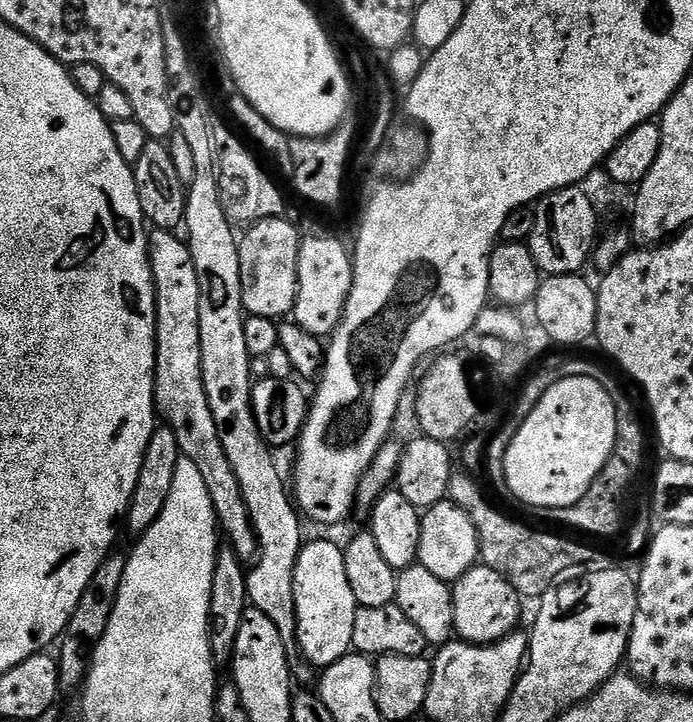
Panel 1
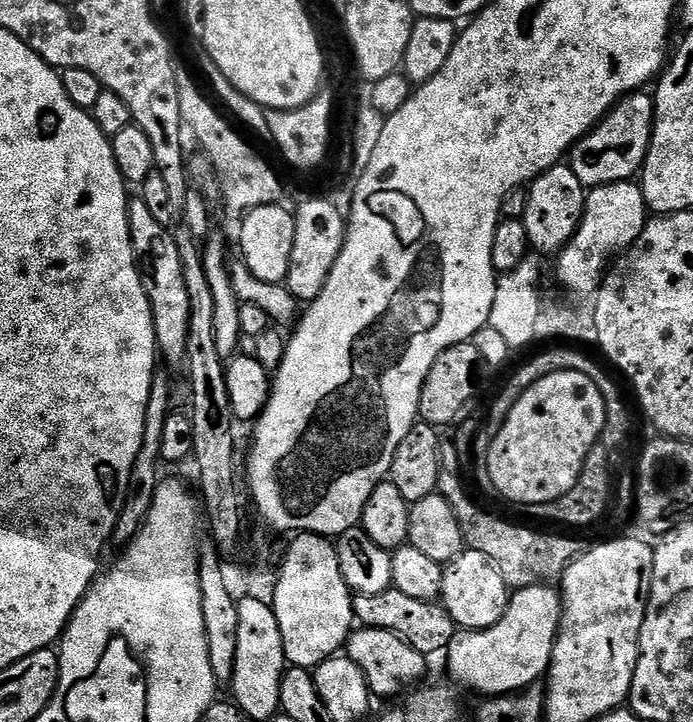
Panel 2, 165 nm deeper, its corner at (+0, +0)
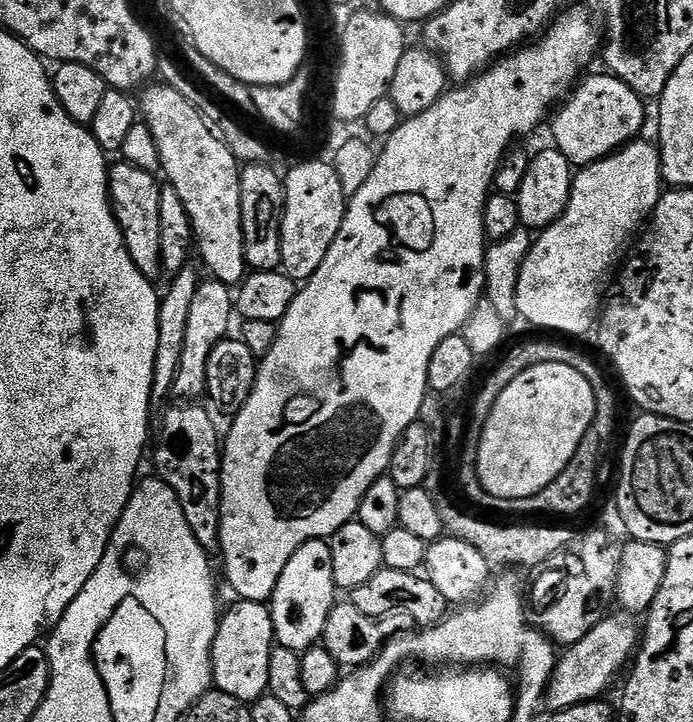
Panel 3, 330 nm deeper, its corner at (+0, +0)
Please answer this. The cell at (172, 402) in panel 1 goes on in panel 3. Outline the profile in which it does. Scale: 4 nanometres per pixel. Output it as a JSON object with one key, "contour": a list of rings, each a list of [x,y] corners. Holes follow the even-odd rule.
{"contour":[[[117,162],[117,164],[113,163],[108,173],[108,194],[112,201],[112,213],[114,213],[116,216],[118,226],[122,230],[122,238],[124,239],[126,250],[130,254],[130,258],[134,258],[134,266],[138,266],[138,270],[142,270],[142,274],[147,278],[147,280],[151,280],[153,282],[159,281],[159,276],[162,276],[162,269],[160,267],[160,263],[162,262],[162,221],[160,215],[158,214],[160,206],[160,190],[162,184],[161,181],[158,182],[156,179],[157,177],[153,175],[153,173],[147,172],[146,170],[138,170],[138,166],[134,166],[133,164],[125,164],[123,162]]]}

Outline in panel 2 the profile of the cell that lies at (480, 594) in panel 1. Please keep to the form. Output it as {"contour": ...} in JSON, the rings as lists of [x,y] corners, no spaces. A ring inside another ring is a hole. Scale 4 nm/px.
{"contour":[[[465,550],[455,560],[443,565],[443,570],[439,599],[457,629],[484,629],[502,619],[506,613],[510,589],[486,554]]]}

